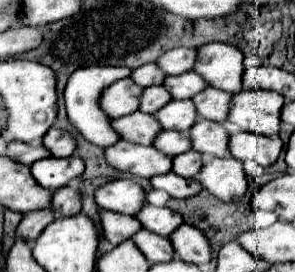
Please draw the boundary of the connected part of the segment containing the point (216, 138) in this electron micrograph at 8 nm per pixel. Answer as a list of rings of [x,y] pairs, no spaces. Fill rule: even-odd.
[[[198,119],[190,129],[192,147],[210,157],[228,157],[228,131],[222,123],[210,119]]]

